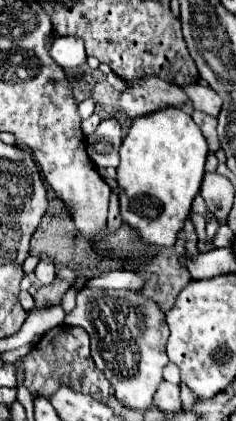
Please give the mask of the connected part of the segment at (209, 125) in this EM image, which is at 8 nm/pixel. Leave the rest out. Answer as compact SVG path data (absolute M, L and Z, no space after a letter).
M193 111L193 121L201 127L203 135L207 137L207 143L209 143L209 152L219 150L219 137L217 133L217 119L207 115L207 113L201 113L201 111Z

